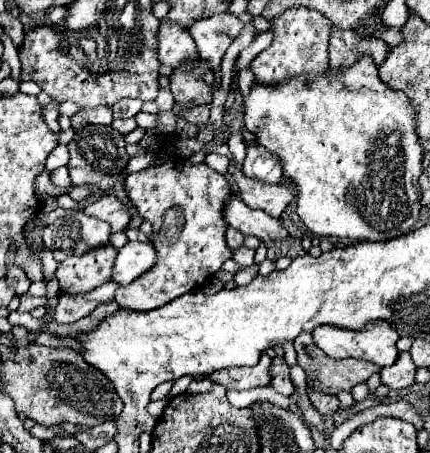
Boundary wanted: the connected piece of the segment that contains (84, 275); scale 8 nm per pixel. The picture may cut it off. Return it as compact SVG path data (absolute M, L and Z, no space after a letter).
M106 244L92 248L92 252L66 258L56 270L60 290L66 294L82 294L102 286L110 278L116 254L118 250L112 244Z

